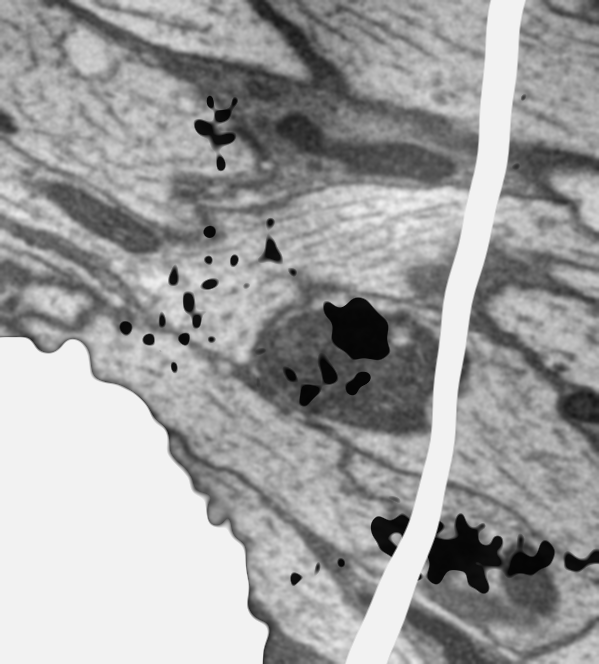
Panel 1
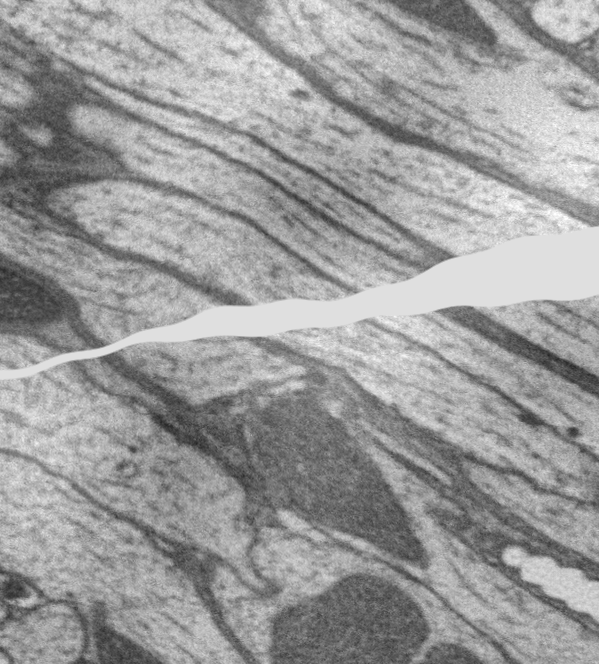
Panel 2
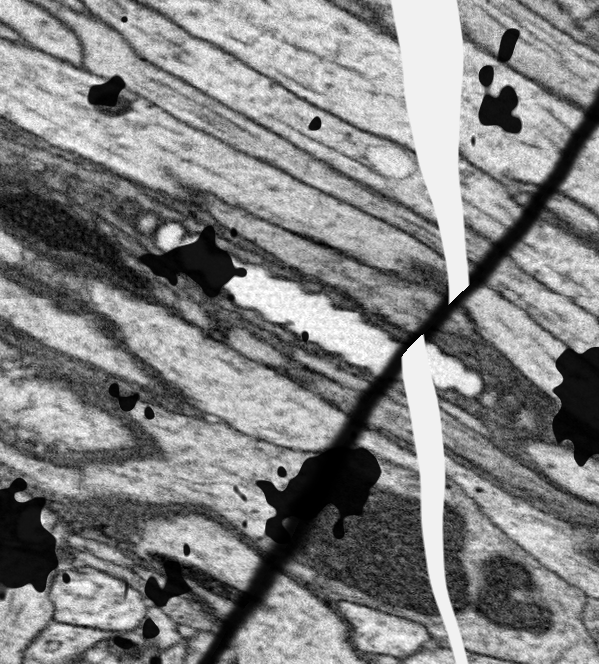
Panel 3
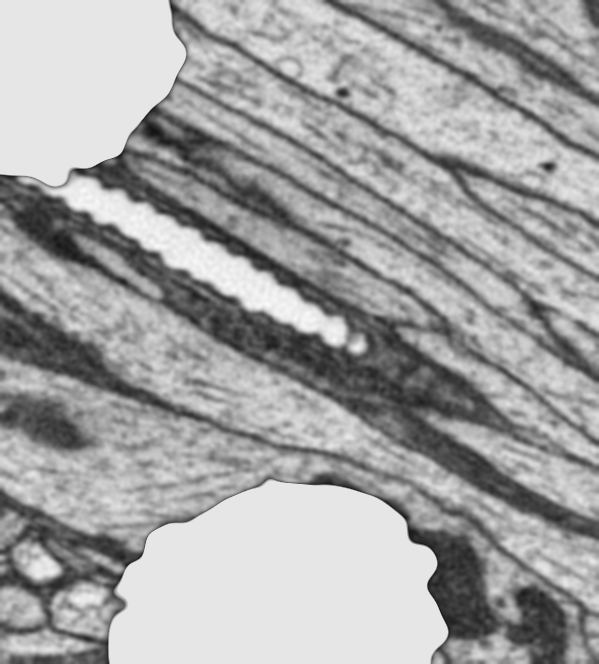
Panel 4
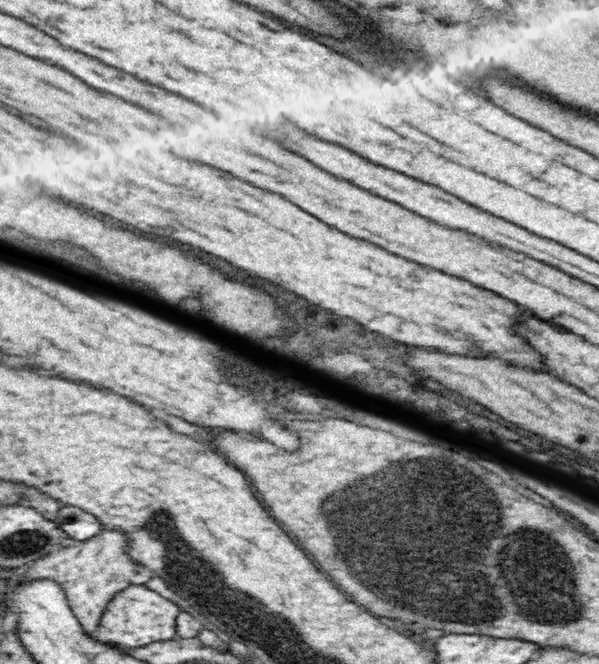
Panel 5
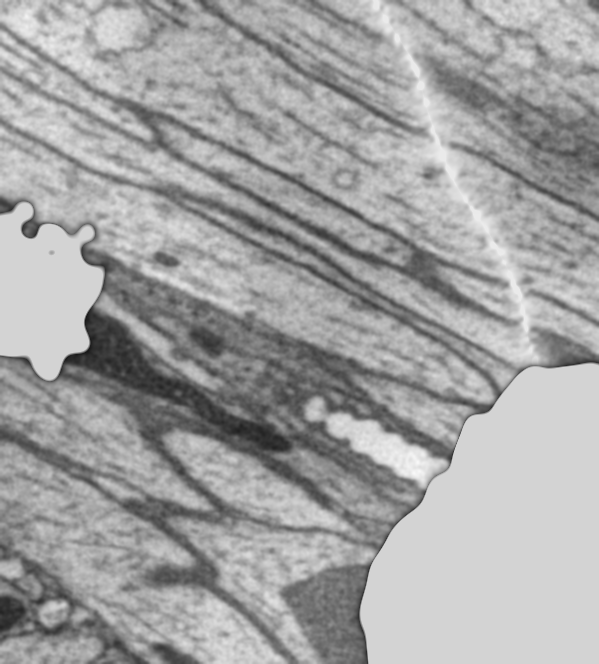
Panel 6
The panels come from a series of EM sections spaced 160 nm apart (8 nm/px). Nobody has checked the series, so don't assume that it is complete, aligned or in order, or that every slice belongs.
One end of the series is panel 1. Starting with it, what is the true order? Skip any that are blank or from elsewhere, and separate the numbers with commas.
1, 2, 5, 6, 3, 4

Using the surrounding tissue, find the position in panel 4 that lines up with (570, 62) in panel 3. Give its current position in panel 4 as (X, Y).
(531, 61)

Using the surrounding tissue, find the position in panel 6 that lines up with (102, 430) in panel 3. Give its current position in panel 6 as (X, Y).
(109, 532)

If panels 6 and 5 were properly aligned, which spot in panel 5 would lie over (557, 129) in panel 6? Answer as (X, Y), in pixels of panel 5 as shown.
(551, 63)

